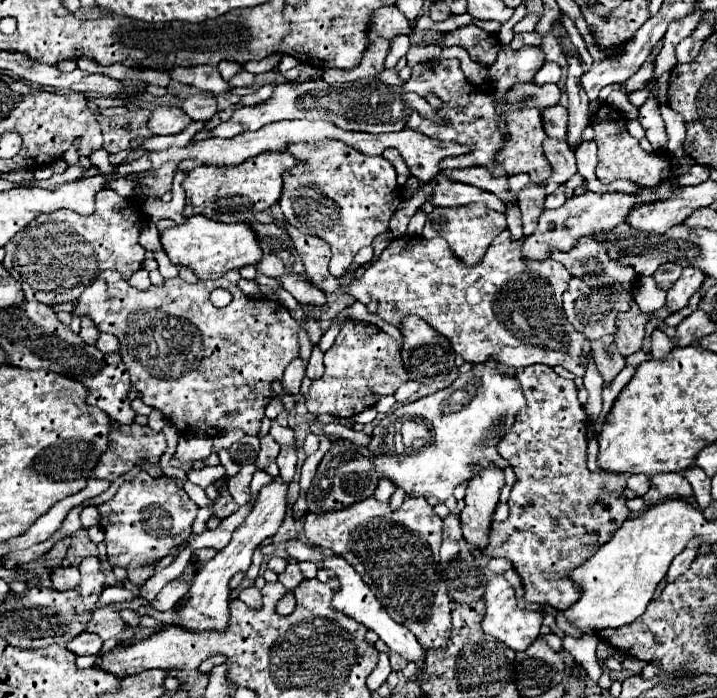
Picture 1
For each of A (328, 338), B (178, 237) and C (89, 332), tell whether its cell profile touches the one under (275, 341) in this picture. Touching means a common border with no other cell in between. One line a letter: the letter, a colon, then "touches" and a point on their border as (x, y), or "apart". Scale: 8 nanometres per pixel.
A: apart
B: touches (219, 277)
C: touches (93, 322)

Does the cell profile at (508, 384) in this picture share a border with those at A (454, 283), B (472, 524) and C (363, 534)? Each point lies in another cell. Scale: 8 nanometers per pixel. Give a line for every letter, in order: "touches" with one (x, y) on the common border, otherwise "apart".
A: touches (487, 360)
B: touches (484, 467)
C: touches (416, 496)

